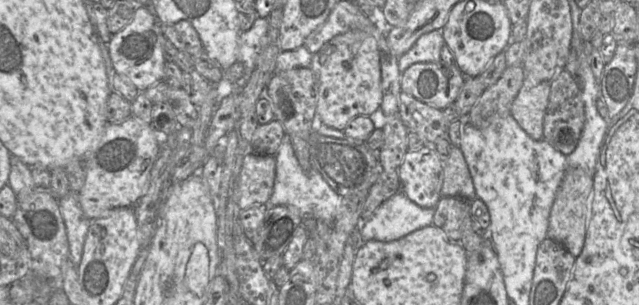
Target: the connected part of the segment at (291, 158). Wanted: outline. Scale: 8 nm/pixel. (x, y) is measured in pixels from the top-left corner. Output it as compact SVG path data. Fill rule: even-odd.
M286 133L274 157L276 159L276 174L273 193L267 202L268 209L280 205L293 206L297 208L302 217L313 218L331 225L336 218L343 197L329 186L317 170L304 171L301 168L293 151L291 140Z

